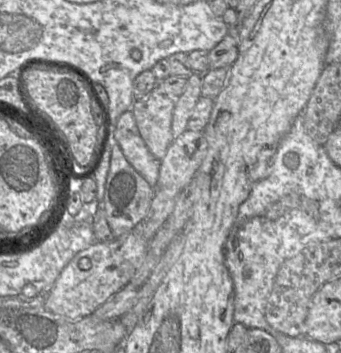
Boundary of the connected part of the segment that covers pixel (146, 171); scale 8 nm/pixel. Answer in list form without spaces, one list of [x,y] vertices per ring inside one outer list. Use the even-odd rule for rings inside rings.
[[[130,110],[118,118],[113,137],[130,165],[153,189],[156,189],[160,161],[146,147]]]

